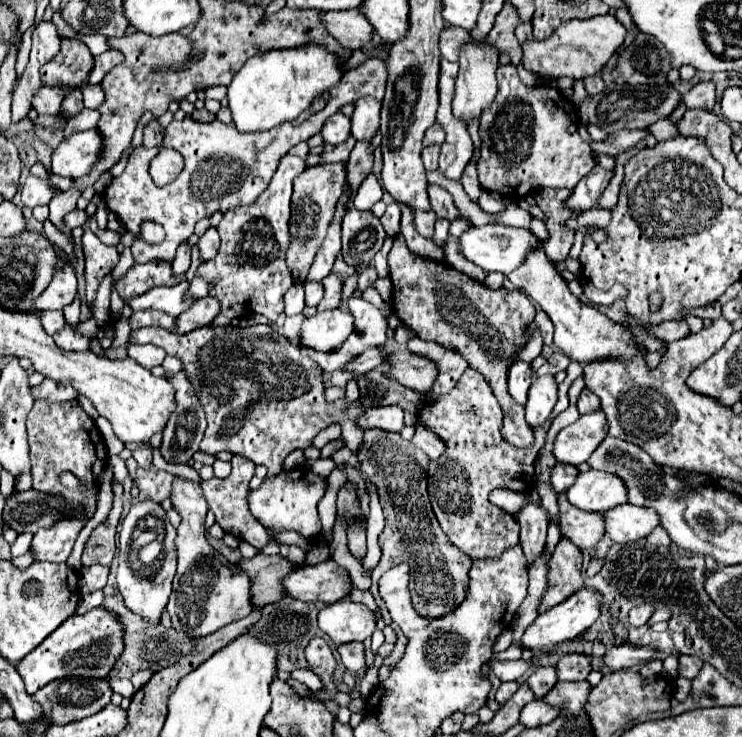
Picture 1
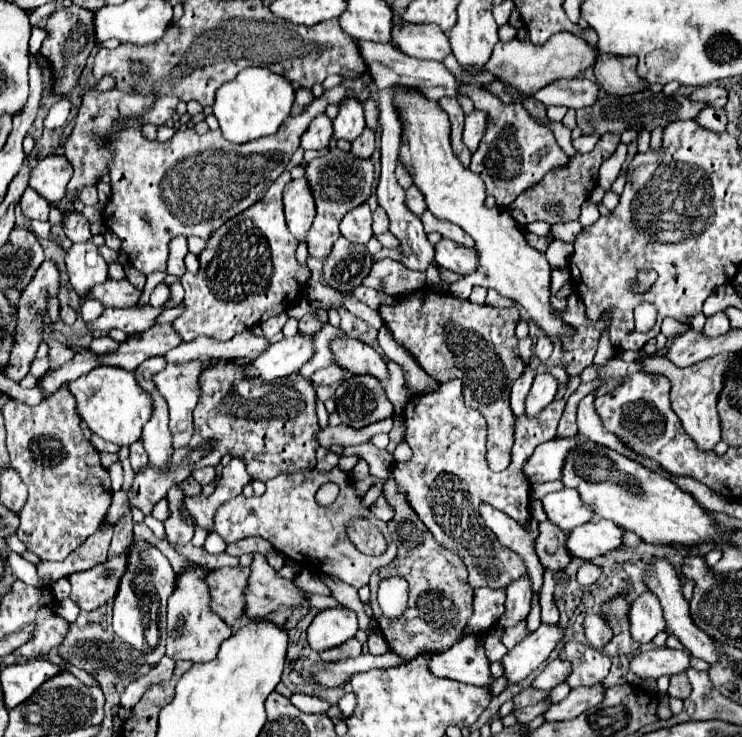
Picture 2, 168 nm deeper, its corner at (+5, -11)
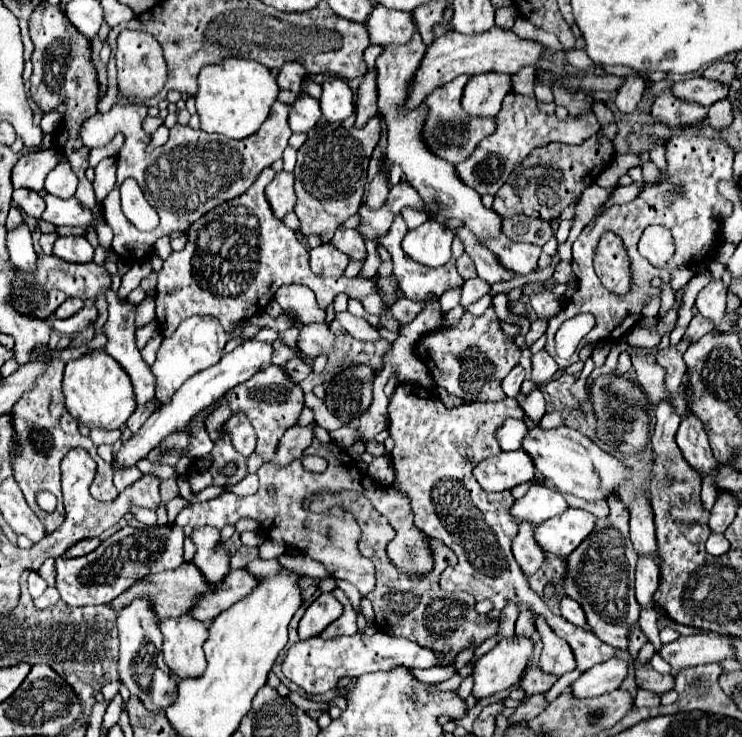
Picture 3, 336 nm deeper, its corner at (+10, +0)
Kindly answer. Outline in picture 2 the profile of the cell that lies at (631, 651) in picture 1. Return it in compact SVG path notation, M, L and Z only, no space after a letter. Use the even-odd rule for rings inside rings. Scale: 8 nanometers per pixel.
M658 647L652 651L638 653L632 663L630 671L636 673L638 677L662 677L662 675L676 675L688 671L690 665L690 655L678 649L668 649L668 647Z

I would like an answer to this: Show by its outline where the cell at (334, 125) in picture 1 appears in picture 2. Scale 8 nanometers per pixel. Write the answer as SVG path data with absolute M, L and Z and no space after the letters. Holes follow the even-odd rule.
M318 115L312 119L312 123L308 125L306 133L302 135L302 149L324 149L328 147L328 141L332 139L332 127L330 127L330 119L326 115Z

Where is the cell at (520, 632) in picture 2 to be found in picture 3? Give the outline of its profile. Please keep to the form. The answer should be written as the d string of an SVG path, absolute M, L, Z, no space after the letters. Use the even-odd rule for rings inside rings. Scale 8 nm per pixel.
M425 536L425 540L429 543L429 548L433 552L433 570L427 572L425 576L405 576L405 572L397 572L397 568L393 568L393 564L375 564L377 570L377 584L373 588L373 592L367 594L367 598L373 602L373 610L375 610L375 626L389 634L389 636L403 636L407 640L413 640L425 648L437 650L441 654L445 654L445 662L443 664L451 664L455 654L461 652L467 644L475 644L479 646L483 640L487 640L489 636L497 634L497 620L489 620L487 616L479 616L475 612L475 598L469 596L467 592L459 592L457 600L453 600L453 596L445 596L443 590L439 588L439 574L447 568L457 564L457 556L451 548L445 548L445 544L440 540Z

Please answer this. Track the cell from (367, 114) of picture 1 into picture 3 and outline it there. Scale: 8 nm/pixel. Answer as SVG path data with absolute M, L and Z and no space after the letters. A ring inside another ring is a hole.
M337 76L325 80L319 104L327 122L343 122L345 118L353 116L353 92L347 82Z

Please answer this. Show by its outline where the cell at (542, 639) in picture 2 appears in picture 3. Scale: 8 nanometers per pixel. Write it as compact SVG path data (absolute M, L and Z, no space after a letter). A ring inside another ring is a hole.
M511 636L509 640L501 640L491 652L487 652L485 656L481 656L473 668L473 676L475 676L475 686L473 686L473 696L475 698L487 698L495 692L507 690L513 684L517 684L531 660L533 654L533 640L527 636Z

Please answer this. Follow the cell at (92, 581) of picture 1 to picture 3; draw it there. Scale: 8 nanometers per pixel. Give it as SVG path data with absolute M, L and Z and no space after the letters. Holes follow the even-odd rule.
M177 524L167 526L125 526L99 544L93 552L81 558L57 558L57 590L61 600L69 606L89 606L97 602L113 602L119 594L133 586L137 578L173 570L183 564L183 528Z

